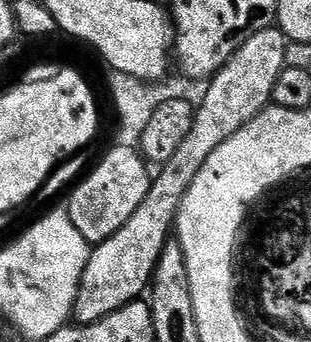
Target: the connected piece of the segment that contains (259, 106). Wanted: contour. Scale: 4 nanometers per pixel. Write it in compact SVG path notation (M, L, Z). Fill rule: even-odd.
M277 26L261 30L250 36L231 55L220 72L210 77L206 85L207 93L203 101L198 101L195 109L189 134L185 134L173 158L169 158L169 162L162 164L154 173L149 194L145 194L145 202L137 206L133 218L129 218L129 222L125 222L117 234L92 247L75 299L73 320L76 325L104 320L109 314L121 310L121 306L131 304L148 291L151 275L155 272L164 245L172 237L175 217L179 214L184 194L189 186L193 186L193 178L197 178L209 154L213 154L213 150L217 150L217 146L221 146L227 136L237 134L241 126L257 118L271 104L277 74L287 67L285 50L288 43L287 37Z

